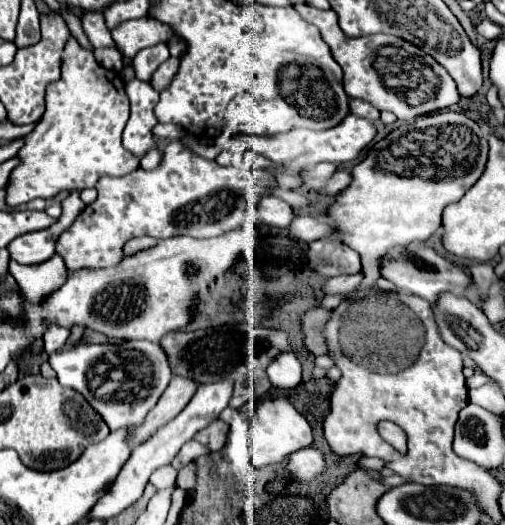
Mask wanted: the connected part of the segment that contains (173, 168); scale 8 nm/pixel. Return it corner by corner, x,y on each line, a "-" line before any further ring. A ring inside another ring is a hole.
185,140
169,142
163,148
161,164
155,170
137,168
125,176
105,176
97,182
97,200
75,218
75,222
61,234
57,240
57,254
65,258
67,272
81,270
81,268
113,268
123,260
123,244
131,238
139,236
153,236
153,238
171,238
171,236
191,236
191,238
213,238
221,236
229,230
235,230
243,224
245,210
251,204
257,204
265,194
271,194
277,188
277,174
281,170
267,168
267,170
229,170
219,166
213,160
205,160
191,150

